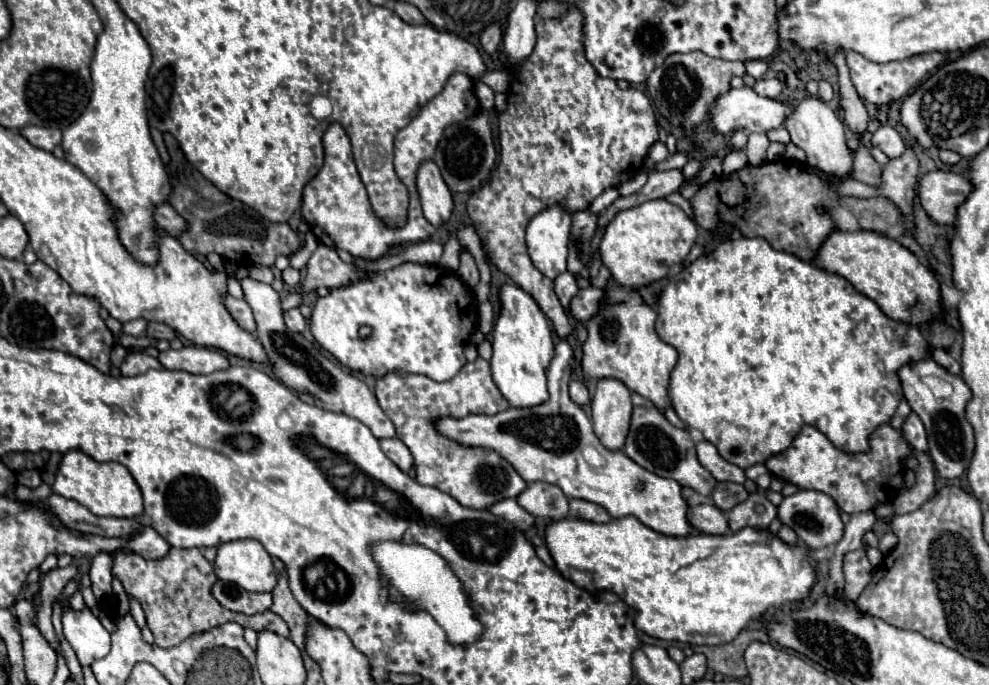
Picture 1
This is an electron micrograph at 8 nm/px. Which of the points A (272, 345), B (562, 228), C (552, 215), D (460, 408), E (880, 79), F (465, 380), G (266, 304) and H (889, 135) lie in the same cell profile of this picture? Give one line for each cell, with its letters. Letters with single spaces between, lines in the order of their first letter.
A G
B C
D F
E
H

